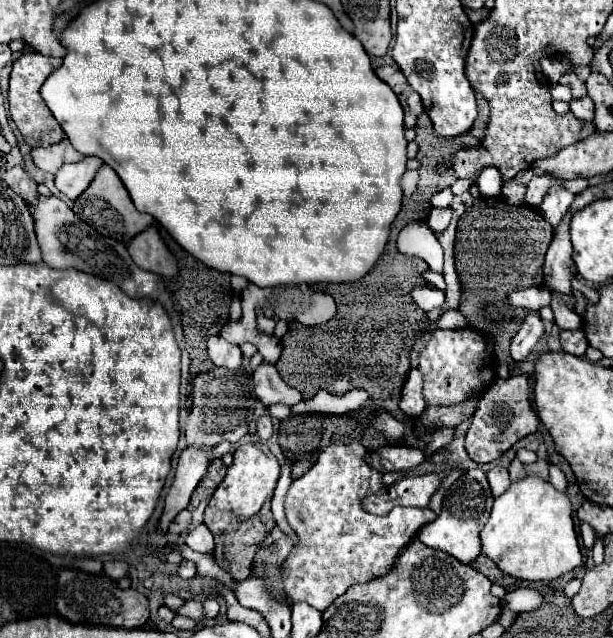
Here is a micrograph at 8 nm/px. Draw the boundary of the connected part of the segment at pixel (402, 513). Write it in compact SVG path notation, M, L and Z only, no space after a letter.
M359 440L347 444L331 444L321 452L315 466L297 478L285 498L287 522L297 534L293 552L285 558L283 564L283 592L289 604L307 602L309 606L323 612L337 596L345 594L349 586L357 582L369 582L381 574L387 574L395 562L395 556L409 544L417 530L431 522L435 514L429 508L395 508L389 516L373 516L361 508L361 498L381 490L381 474L367 466L363 460L365 446Z

